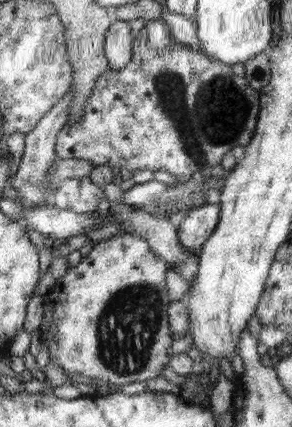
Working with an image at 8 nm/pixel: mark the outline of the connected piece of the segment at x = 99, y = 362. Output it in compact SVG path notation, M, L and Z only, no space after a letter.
M127 232L94 244L89 255L83 257L77 266L70 266L43 298L39 330L45 334L51 359L69 374L107 380L111 386L146 382L159 376L169 362L169 348L173 342L170 318L167 318L167 308L172 302L167 296L165 272L167 261L153 254L147 241Z

